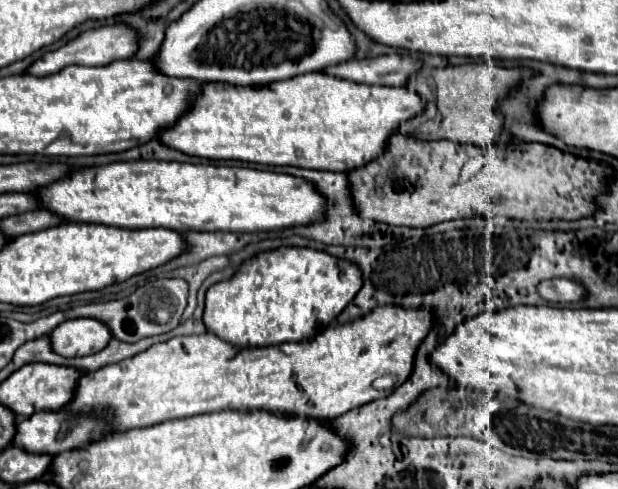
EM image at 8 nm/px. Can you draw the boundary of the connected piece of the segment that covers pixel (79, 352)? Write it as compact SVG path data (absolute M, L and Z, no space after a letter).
M76 318L62 322L52 332L52 348L64 358L88 356L100 352L110 338L112 334L104 322L94 318Z

